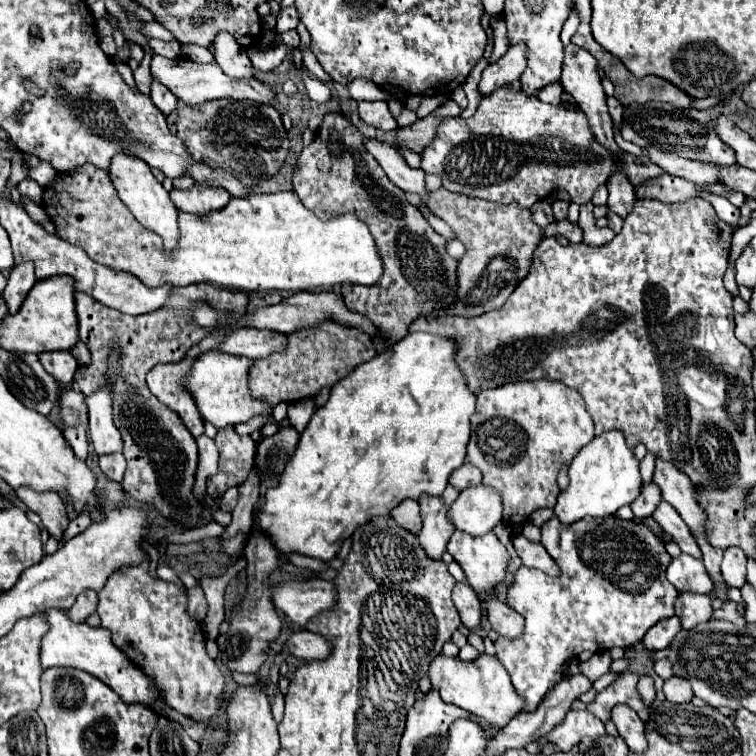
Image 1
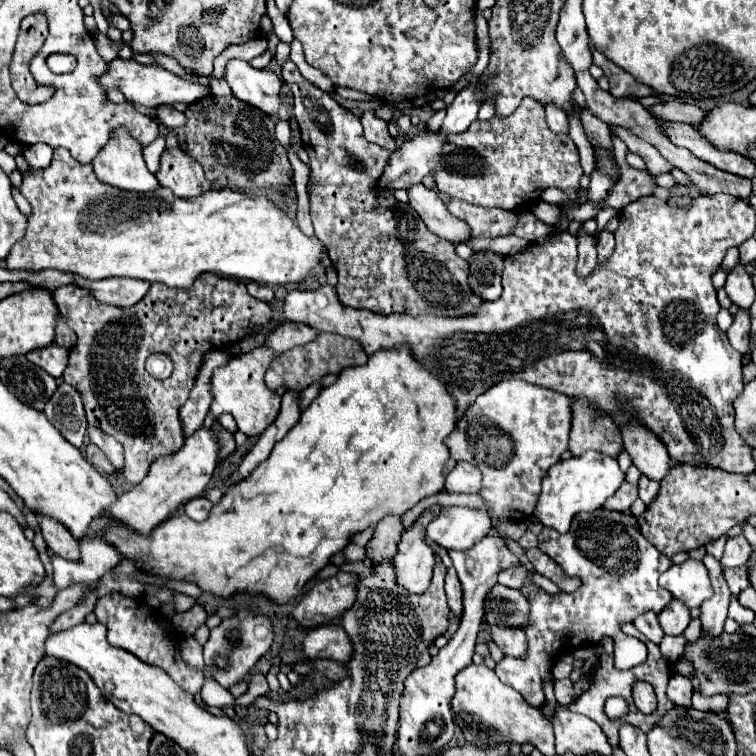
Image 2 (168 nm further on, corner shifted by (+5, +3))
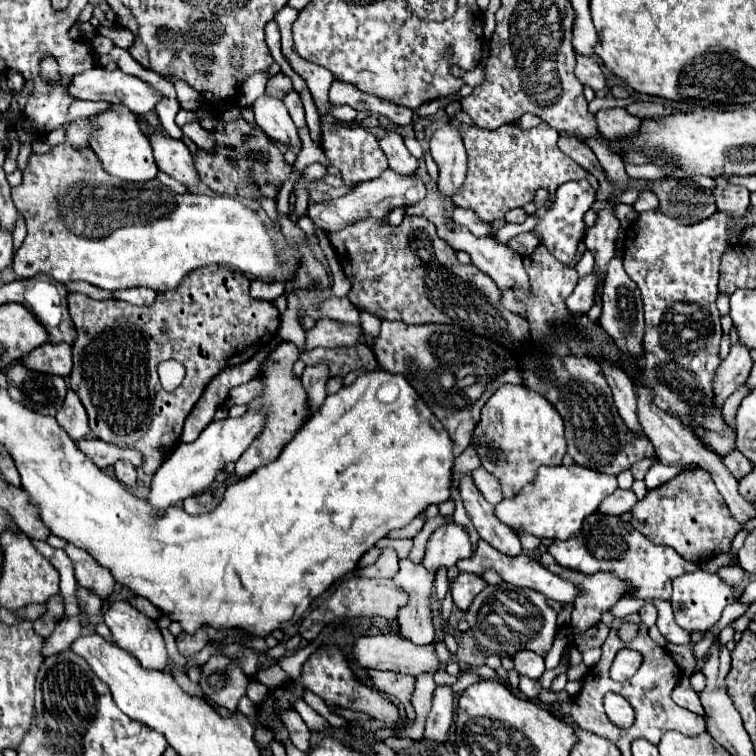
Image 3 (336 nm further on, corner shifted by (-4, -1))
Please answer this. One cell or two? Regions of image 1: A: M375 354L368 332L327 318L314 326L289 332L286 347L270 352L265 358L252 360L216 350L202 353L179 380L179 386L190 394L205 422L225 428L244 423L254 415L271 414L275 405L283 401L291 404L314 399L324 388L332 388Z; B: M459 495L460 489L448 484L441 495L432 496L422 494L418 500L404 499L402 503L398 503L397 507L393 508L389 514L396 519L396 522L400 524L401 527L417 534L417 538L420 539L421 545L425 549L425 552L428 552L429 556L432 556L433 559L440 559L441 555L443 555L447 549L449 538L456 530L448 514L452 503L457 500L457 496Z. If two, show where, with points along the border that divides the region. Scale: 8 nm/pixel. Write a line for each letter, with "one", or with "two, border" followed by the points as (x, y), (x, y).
A: two, border (253, 360), (247, 372), (247, 386), (250, 396), (260, 399), (272, 408)
B: two, border (418, 500), (419, 514), (422, 521), (418, 533)

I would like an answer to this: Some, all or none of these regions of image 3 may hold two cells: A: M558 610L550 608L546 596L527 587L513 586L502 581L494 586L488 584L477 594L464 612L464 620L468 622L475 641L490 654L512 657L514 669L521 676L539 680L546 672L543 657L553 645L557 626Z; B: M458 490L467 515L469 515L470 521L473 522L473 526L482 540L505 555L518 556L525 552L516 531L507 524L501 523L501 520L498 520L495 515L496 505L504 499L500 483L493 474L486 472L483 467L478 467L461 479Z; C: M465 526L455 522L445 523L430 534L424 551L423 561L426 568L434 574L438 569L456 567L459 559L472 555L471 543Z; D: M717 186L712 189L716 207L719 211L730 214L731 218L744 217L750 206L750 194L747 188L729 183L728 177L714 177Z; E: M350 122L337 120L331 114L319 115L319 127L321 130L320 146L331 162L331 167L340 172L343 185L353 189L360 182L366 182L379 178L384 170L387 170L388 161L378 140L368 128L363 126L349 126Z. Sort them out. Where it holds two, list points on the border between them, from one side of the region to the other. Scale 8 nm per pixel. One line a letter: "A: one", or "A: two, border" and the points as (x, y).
A: two, border (511, 656), (518, 650), (532, 650), (542, 657)
B: two, border (470, 474), (477, 490), (489, 502), (495, 505)
C: one
D: one
E: one

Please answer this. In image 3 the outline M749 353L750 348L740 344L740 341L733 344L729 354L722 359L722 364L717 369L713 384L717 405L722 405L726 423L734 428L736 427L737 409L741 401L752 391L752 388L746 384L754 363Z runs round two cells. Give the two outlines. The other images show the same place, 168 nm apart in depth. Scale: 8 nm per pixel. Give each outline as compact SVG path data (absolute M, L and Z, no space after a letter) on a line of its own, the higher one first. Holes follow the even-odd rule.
M738 341L731 346L727 357L722 359L713 384L717 405L722 405L725 399L746 383L754 363L749 353L750 348Z
M746 383L742 384L742 387L739 387L737 391L733 392L733 395L730 395L722 403L722 412L724 419L728 425L736 427L736 414L741 401L747 397L752 391L752 388L749 387Z

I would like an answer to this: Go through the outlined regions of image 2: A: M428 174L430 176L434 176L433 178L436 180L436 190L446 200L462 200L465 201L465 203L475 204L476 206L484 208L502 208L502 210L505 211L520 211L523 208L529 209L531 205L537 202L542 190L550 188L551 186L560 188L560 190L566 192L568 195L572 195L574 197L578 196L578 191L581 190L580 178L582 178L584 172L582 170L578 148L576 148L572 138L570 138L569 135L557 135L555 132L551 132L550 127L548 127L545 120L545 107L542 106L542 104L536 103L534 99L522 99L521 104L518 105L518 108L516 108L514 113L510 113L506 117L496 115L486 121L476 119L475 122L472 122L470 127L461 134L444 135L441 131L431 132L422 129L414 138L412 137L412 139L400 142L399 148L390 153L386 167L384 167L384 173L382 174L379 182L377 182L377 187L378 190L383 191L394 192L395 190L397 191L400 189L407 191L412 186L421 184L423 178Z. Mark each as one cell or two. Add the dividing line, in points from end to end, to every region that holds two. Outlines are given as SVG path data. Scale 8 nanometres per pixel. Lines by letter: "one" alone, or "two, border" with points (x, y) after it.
A: one

